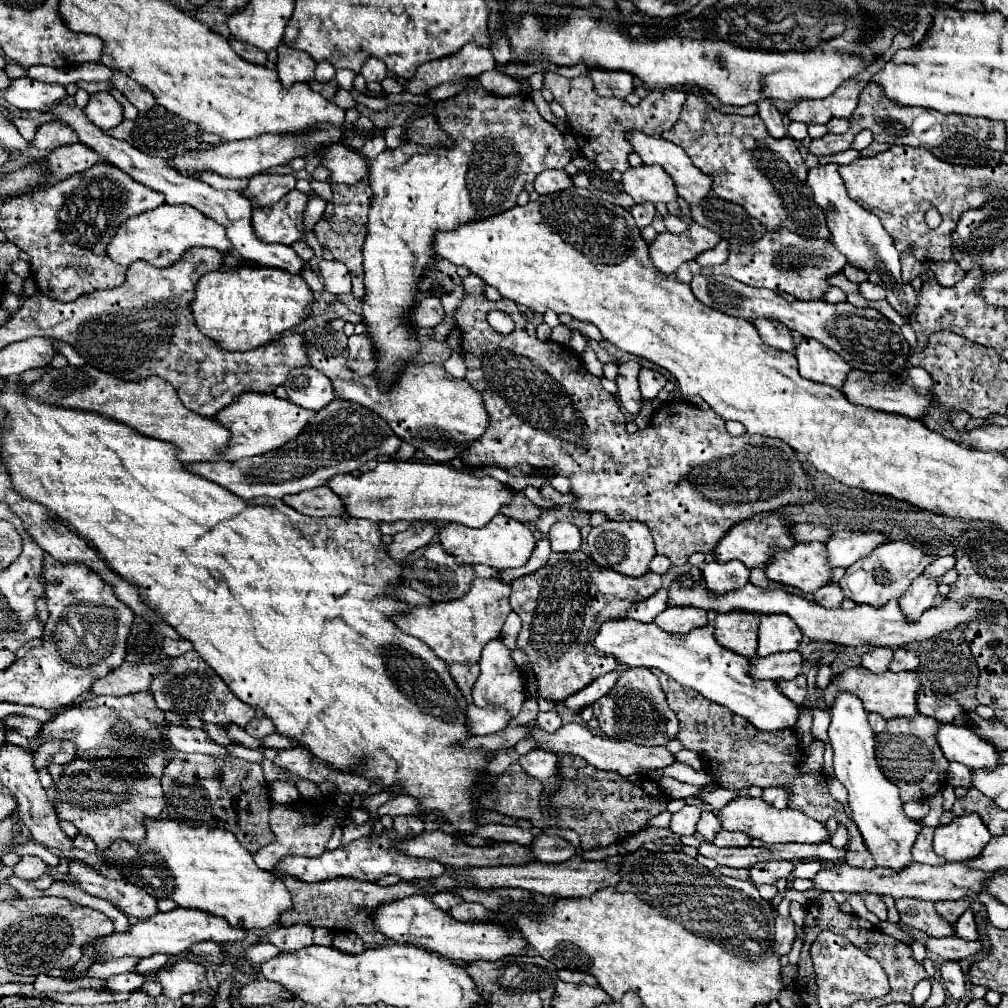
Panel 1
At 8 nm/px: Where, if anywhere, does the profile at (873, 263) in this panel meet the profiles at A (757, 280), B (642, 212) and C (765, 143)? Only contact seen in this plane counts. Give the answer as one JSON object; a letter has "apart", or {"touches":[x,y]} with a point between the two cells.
{"A":{"touches":[839,250]},"B":"apart","C":{"touches":[818,205]}}

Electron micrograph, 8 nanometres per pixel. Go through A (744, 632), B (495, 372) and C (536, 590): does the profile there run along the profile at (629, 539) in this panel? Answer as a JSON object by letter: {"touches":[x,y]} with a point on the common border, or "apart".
{"A":"apart","B":{"touches":[640,522]},"C":{"touches":[616,570]}}

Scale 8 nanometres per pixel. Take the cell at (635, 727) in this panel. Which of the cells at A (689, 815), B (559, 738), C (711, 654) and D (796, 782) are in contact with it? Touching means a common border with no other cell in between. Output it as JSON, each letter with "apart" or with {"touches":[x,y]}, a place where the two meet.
{"A":"apart","B":{"touches":[634,742]},"C":{"touches":[644,667]},"D":{"touches":[668,703]}}

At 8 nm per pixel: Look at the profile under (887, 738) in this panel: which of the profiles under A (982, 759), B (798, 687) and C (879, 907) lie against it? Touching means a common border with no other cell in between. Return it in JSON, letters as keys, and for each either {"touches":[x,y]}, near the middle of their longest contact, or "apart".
{"A":{"touches":[939,746]},"B":"apart","C":"apart"}

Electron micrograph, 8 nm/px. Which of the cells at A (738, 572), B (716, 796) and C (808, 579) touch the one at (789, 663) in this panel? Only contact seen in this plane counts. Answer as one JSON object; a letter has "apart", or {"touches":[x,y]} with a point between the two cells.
{"A":"apart","B":"apart","C":"apart"}

